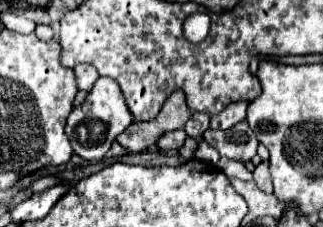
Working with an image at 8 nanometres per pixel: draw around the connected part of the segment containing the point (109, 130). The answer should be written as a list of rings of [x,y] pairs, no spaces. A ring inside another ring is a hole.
[[[99,78],[97,84],[93,86],[93,90],[87,96],[87,106],[89,112],[85,112],[83,106],[77,106],[69,118],[67,118],[67,128],[65,134],[75,150],[75,154],[79,154],[83,160],[101,160],[107,150],[111,148],[113,140],[127,128],[133,124],[133,114],[129,112],[129,108],[125,106],[125,96],[121,94],[119,84],[113,78]]]

